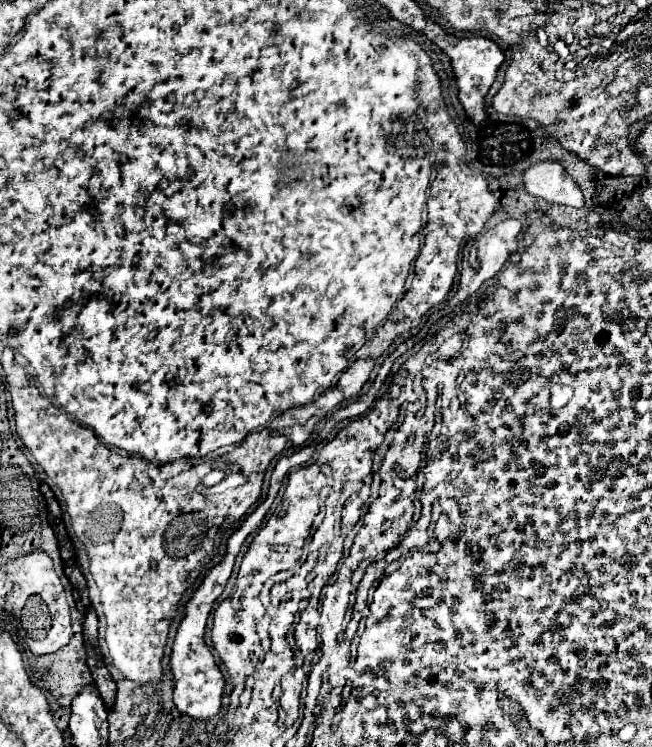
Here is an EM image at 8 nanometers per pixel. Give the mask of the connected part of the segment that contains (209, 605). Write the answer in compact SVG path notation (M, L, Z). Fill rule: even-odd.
M271 483L266 499L245 518L245 522L241 524L241 528L237 532L231 534L231 538L227 540L227 552L223 556L223 560L211 568L203 582L199 584L199 588L193 590L193 596L189 598L189 602L185 604L185 616L181 618L179 622L179 628L177 628L177 634L175 634L175 642L173 642L173 650L171 650L171 672L173 672L173 702L175 706L181 710L181 714L187 714L191 718L197 718L197 720L207 720L211 716L215 716L219 712L219 706L221 706L221 696L223 696L223 674L219 672L215 660L213 660L213 654L209 652L207 644L205 644L205 624L207 624L207 616L209 612L213 610L213 604L215 600L221 596L229 576L231 576L231 570L233 570L235 556L239 554L245 538L259 528L259 524L265 519L267 512L271 508L278 491L280 489L280 483Z

